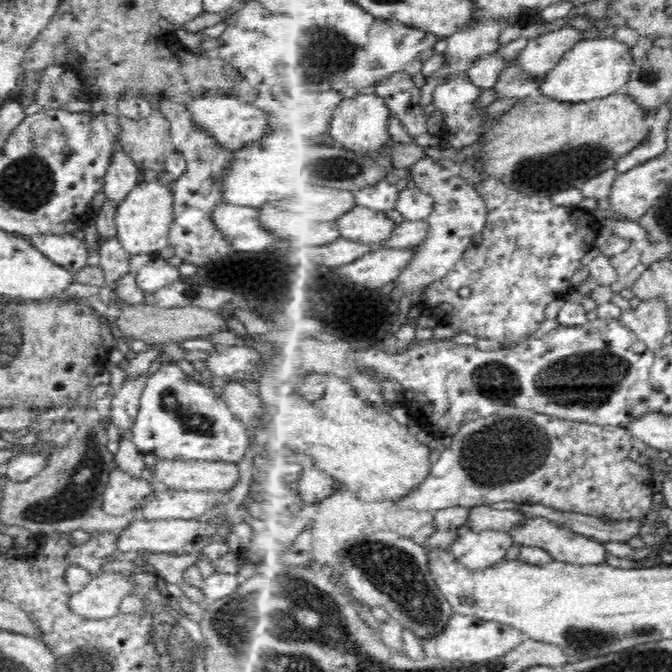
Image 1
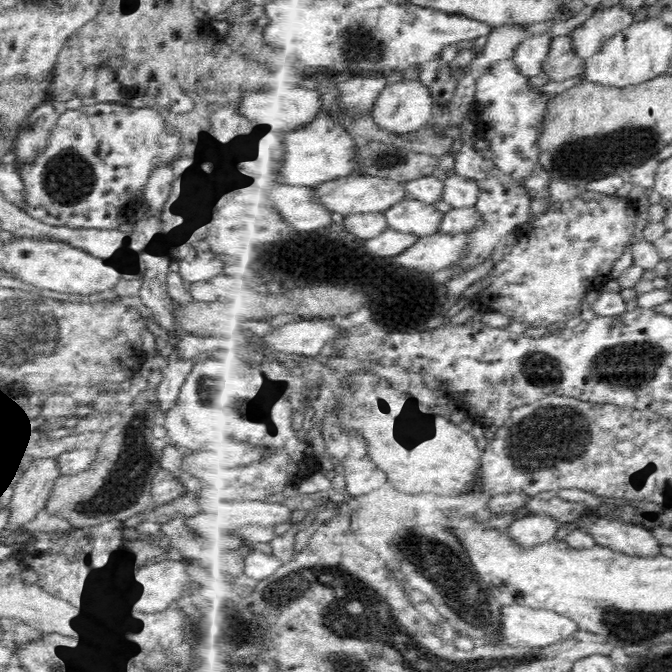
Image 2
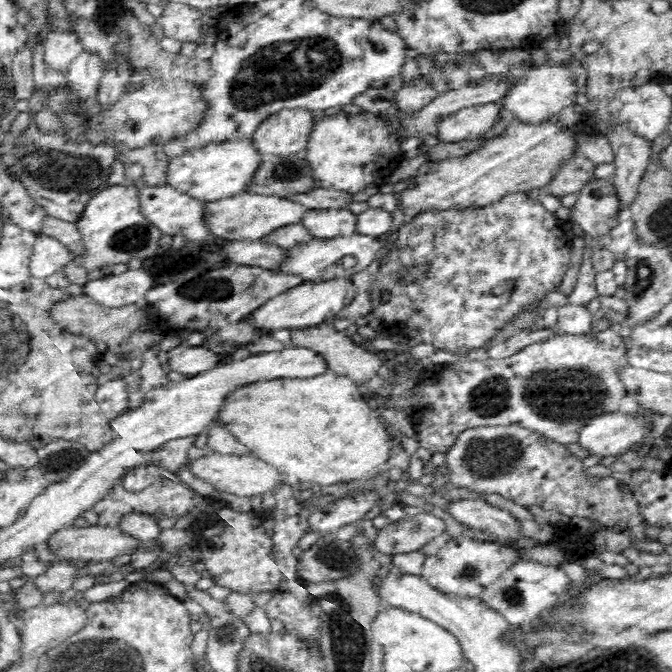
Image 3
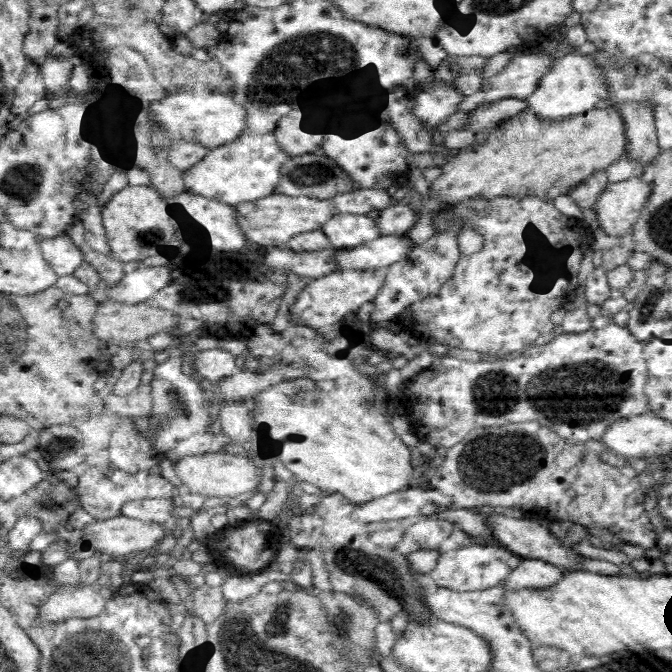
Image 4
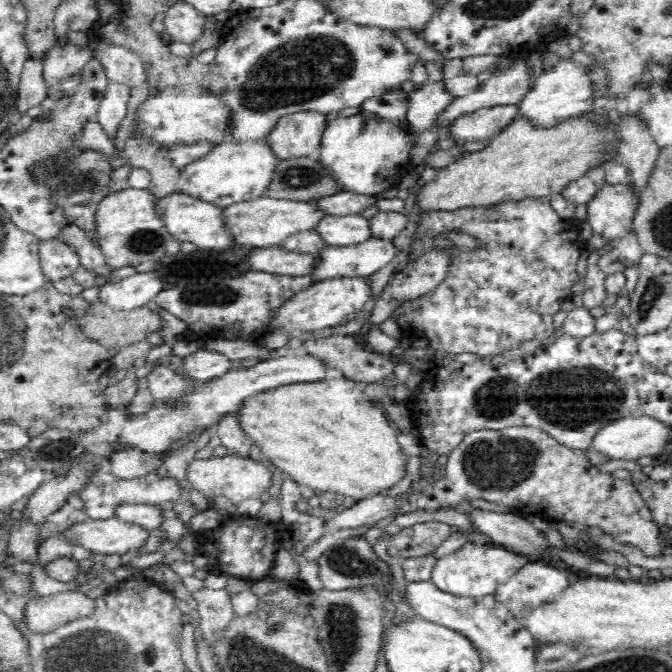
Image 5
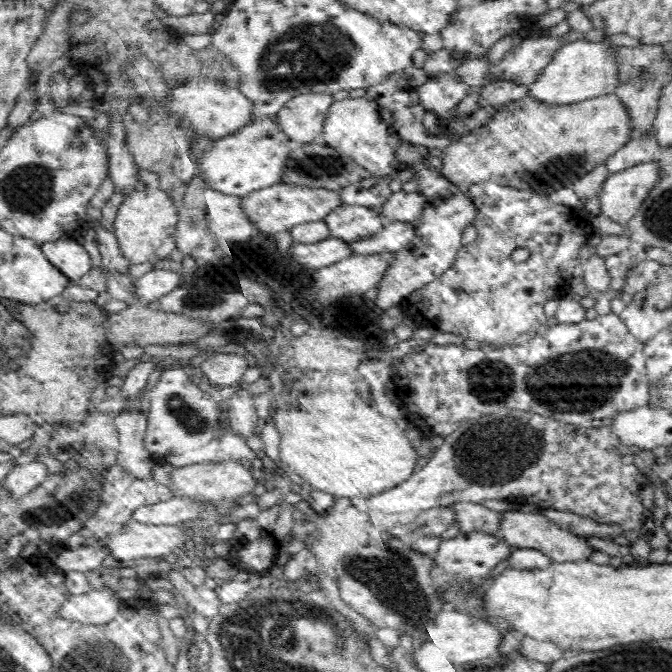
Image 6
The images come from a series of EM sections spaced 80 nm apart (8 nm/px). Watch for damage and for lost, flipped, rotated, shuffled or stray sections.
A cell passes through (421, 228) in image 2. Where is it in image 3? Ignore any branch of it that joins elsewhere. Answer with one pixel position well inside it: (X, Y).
(328, 224)

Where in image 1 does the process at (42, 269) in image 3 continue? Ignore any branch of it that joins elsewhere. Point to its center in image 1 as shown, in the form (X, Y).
(71, 251)

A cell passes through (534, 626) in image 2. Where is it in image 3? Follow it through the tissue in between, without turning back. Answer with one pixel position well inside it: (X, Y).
(403, 641)

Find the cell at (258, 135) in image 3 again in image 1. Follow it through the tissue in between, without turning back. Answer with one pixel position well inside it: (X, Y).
(309, 116)

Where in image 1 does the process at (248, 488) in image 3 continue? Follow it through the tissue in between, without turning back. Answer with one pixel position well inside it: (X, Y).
(175, 473)

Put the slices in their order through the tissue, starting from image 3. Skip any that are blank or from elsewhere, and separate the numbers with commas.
3, 5, 4, 6, 1, 2

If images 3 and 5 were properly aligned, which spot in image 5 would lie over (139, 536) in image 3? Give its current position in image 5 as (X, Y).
(132, 529)

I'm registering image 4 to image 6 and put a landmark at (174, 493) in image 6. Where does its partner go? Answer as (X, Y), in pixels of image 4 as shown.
(170, 485)

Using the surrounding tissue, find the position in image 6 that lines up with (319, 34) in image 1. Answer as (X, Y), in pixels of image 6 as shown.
(315, 32)

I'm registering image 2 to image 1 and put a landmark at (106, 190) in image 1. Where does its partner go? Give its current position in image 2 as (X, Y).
(146, 187)

